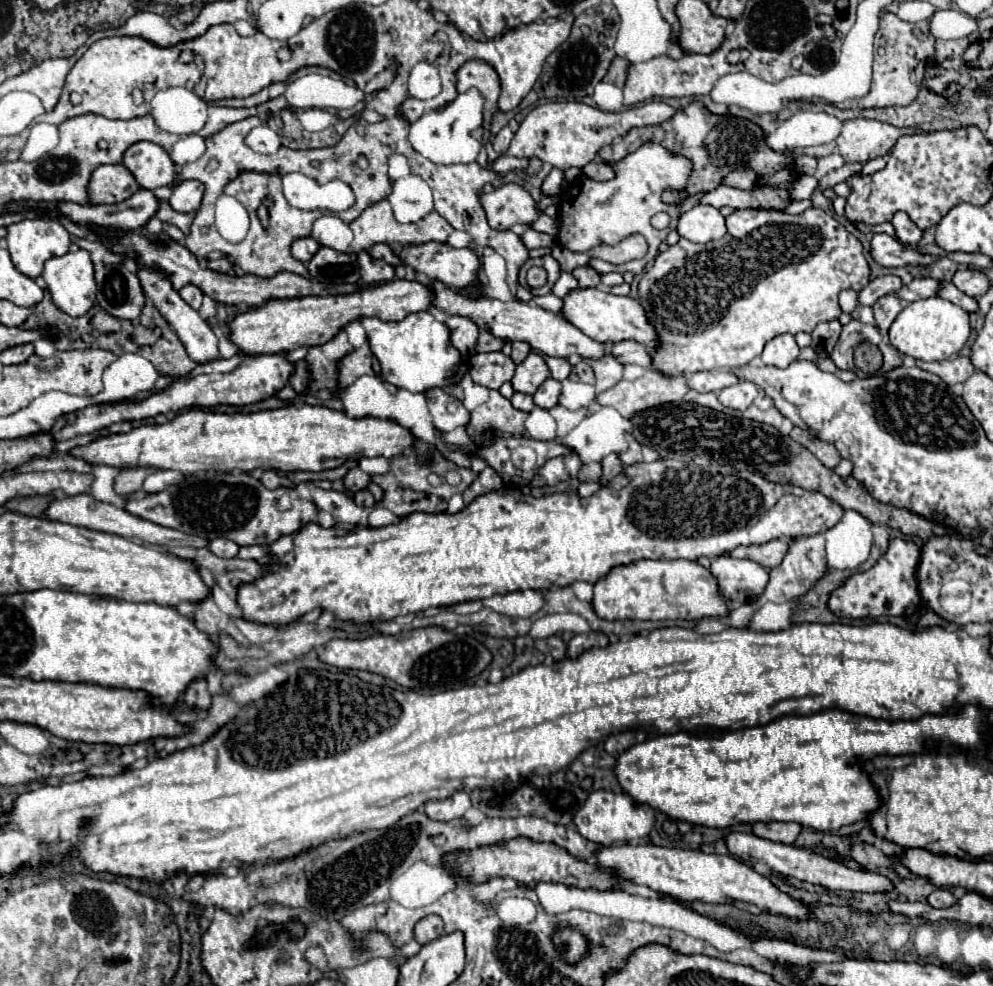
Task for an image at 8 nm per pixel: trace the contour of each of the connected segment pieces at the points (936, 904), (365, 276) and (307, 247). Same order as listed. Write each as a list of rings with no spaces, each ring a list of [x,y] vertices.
[[[937,888],[935,892],[931,892],[929,896],[929,904],[933,908],[947,908],[947,906],[953,906],[957,902],[957,898],[951,894],[951,890],[947,888]]]
[[[361,252],[357,256],[357,262],[359,262],[361,280],[365,284],[379,284],[379,282],[387,282],[395,278],[395,268],[389,266],[385,260],[371,258],[369,252]]]
[[[305,236],[305,238],[299,238],[299,240],[293,242],[291,254],[293,254],[293,258],[297,258],[297,260],[301,260],[301,262],[309,262],[309,260],[313,258],[315,250],[319,250],[319,248],[321,248],[321,246],[319,246],[319,242],[315,242],[315,238]]]

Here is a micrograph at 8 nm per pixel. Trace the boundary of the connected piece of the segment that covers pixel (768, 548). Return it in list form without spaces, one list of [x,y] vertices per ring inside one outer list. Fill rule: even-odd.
[[[777,538],[777,540],[765,542],[763,546],[739,546],[731,552],[727,552],[727,556],[747,558],[747,560],[761,564],[763,568],[773,568],[783,560],[783,556],[787,552],[787,544],[789,544],[789,538]]]

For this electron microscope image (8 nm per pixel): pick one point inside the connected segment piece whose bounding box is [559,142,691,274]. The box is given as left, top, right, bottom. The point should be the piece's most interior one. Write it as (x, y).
(591, 213)

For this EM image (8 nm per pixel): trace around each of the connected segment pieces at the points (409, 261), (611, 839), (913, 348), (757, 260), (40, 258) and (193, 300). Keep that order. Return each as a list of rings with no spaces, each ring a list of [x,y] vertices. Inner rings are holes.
[[[441,242],[405,246],[397,254],[407,266],[429,276],[429,280],[441,280],[457,290],[477,282],[481,268],[481,258],[471,248],[453,248]]]
[[[595,790],[587,796],[585,804],[575,812],[573,822],[579,834],[591,842],[599,842],[603,846],[623,844],[623,842],[639,842],[643,840],[655,822],[655,812],[647,804],[635,804],[629,794],[615,794],[611,790]]]
[[[933,296],[911,302],[903,308],[903,312],[895,318],[895,322],[889,328],[889,342],[905,356],[925,362],[935,362],[935,360],[945,360],[951,354],[957,354],[965,346],[969,334],[971,334],[969,314],[963,308],[955,306],[953,302]]]
[[[807,208],[803,214],[791,216],[785,214],[781,210],[733,210],[733,214],[727,216],[727,234],[721,240],[709,242],[709,244],[695,244],[689,242],[685,238],[681,238],[677,244],[669,246],[665,252],[661,252],[655,258],[655,264],[651,270],[645,272],[645,276],[639,282],[639,302],[641,306],[647,310],[647,318],[651,318],[651,324],[655,326],[655,332],[659,334],[659,346],[655,346],[655,350],[649,350],[651,358],[653,358],[653,368],[661,374],[667,376],[675,376],[675,374],[693,374],[699,370],[713,370],[713,368],[721,368],[721,370],[733,370],[737,366],[745,366],[751,360],[755,360],[757,356],[761,356],[765,344],[779,336],[779,334],[797,334],[797,332],[811,332],[819,322],[825,320],[833,320],[841,316],[841,308],[837,302],[837,296],[841,290],[853,288],[853,290],[863,290],[863,286],[867,286],[869,282],[869,264],[863,256],[863,248],[861,242],[833,216],[829,216],[827,212],[823,212],[821,208]]]
[[[23,218],[11,226],[7,226],[7,248],[11,252],[11,260],[19,272],[29,278],[37,278],[43,272],[43,264],[53,256],[63,256],[69,252],[71,238],[59,220],[51,218]]]
[[[193,284],[183,286],[183,288],[179,290],[179,296],[181,296],[193,310],[199,310],[201,300],[203,300],[203,292],[201,292],[197,286],[193,286]]]

